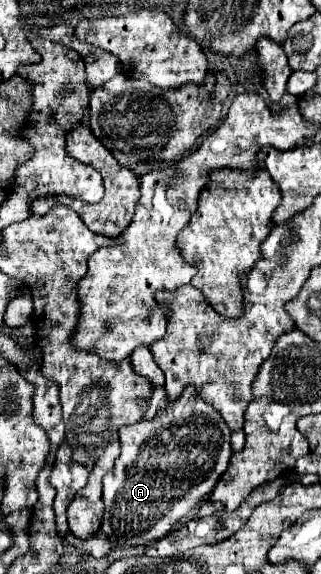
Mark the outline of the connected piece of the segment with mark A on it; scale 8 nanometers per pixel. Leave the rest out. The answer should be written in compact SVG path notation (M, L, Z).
M185 386L175 402L167 408L159 410L151 420L141 420L131 426L123 426L119 430L121 438L121 454L115 460L115 466L103 478L103 532L105 534L121 534L115 544L151 544L157 538L163 538L171 526L185 516L205 494L209 494L217 482L217 478L227 470L227 462L231 458L231 430L209 406L201 394L197 394L195 386Z

